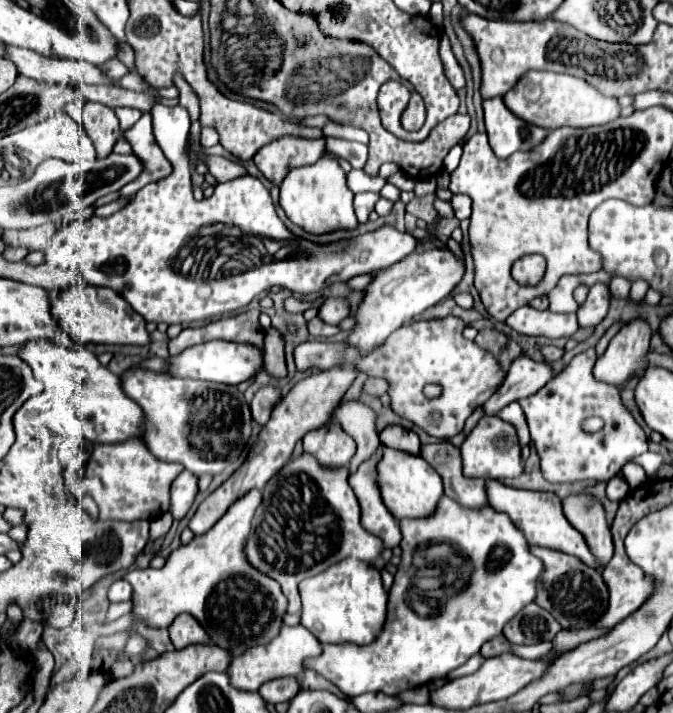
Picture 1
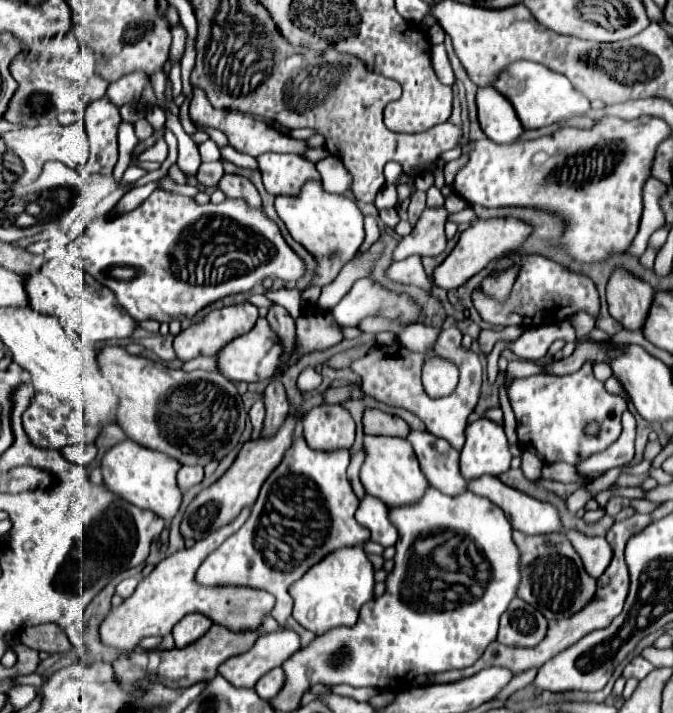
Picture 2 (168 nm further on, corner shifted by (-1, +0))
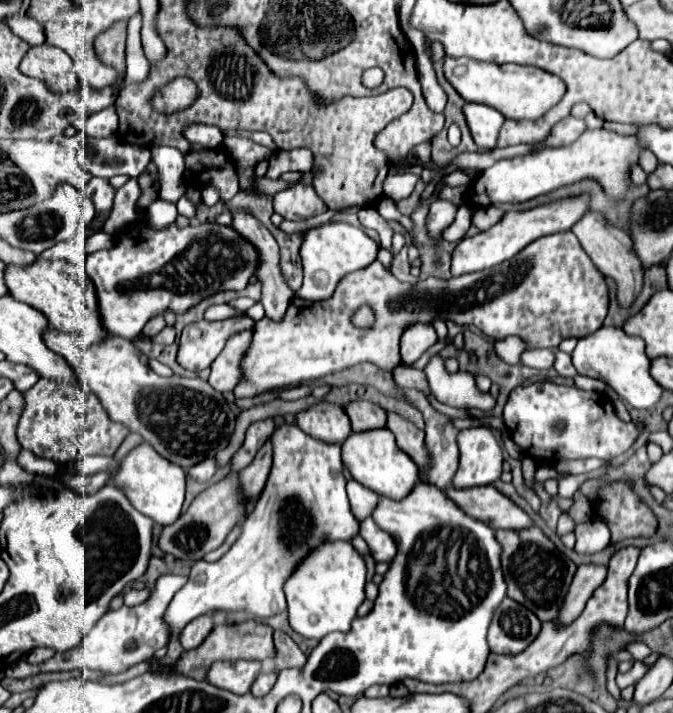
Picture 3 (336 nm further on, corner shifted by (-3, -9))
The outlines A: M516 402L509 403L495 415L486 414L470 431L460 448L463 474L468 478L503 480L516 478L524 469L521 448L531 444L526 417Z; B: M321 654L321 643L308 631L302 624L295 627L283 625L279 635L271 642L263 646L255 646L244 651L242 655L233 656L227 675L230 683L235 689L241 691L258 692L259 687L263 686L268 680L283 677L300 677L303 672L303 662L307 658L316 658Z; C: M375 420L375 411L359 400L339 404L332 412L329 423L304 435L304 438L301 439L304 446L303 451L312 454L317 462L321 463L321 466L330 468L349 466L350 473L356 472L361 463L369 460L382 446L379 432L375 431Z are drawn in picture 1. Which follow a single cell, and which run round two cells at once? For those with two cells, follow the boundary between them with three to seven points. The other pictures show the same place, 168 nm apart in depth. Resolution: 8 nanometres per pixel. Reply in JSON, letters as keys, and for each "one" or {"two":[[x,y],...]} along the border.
{"A":{"two":[[495,415],[508,421],[515,428],[517,443],[521,447]]},"B":"one","C":{"two":[[331,420],[336,421],[353,438],[356,445],[356,449],[348,463],[349,465]]}}

